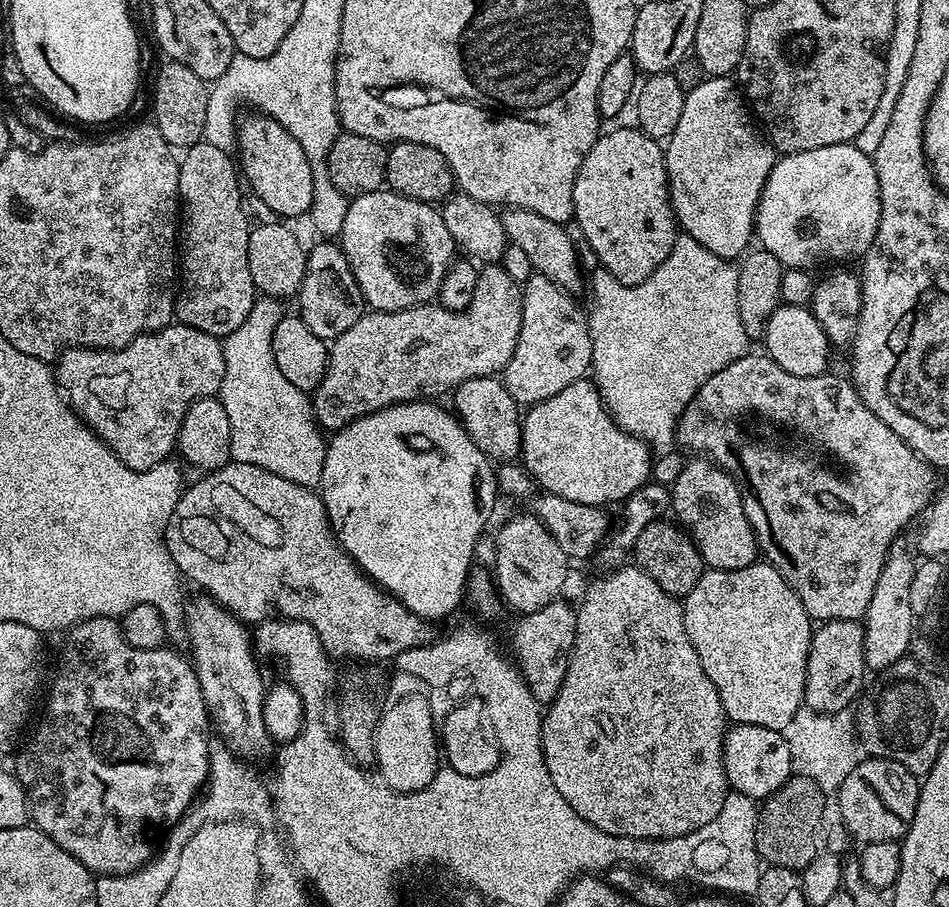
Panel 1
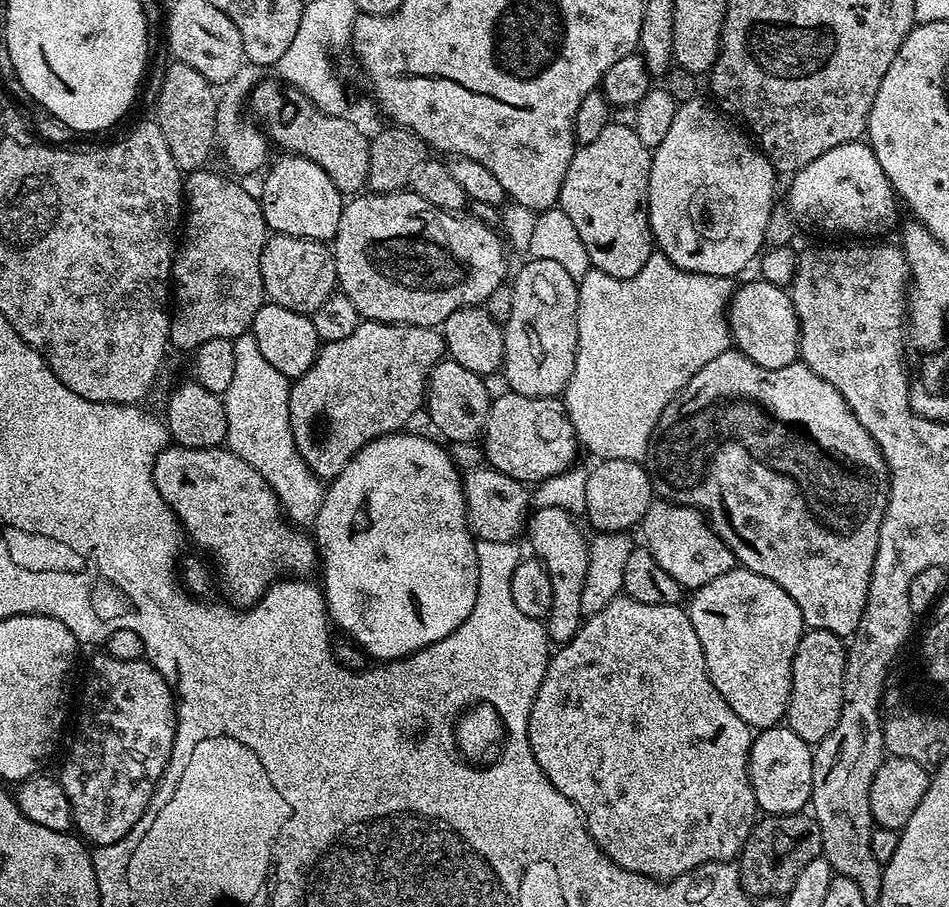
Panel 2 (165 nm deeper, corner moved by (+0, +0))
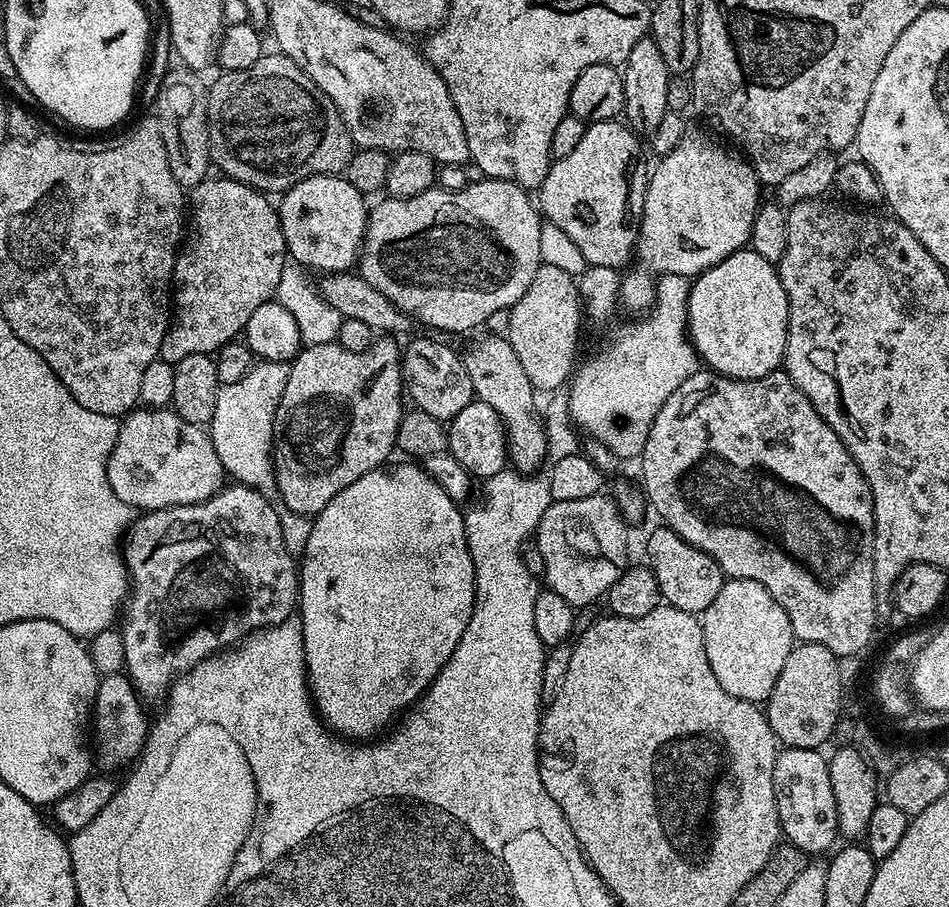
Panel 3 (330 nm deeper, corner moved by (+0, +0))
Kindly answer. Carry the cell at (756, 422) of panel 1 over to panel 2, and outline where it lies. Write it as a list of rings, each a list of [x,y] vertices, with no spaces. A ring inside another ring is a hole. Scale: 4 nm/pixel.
[[[729,350],[718,354],[718,358],[706,362],[706,366],[702,366],[702,370],[698,370],[698,374],[694,374],[694,378],[690,378],[690,382],[686,382],[684,389],[668,403],[662,418],[658,418],[658,426],[652,431],[652,441],[648,443],[646,469],[649,478],[652,480],[652,491],[659,499],[668,500],[672,504],[685,504],[703,512],[708,523],[718,534],[718,538],[722,538],[722,542],[726,542],[726,546],[736,556],[737,565],[742,568],[749,568],[754,574],[762,574],[762,578],[770,578],[770,582],[778,582],[778,586],[782,586],[782,590],[786,590],[786,594],[790,594],[790,598],[794,598],[794,602],[798,602],[798,610],[802,610],[802,618],[809,629],[821,628],[841,638],[851,637],[852,632],[858,630],[858,622],[862,622],[862,610],[866,606],[870,574],[876,557],[876,535],[880,533],[882,518],[888,505],[888,467],[874,442],[874,438],[870,438],[866,426],[862,426],[862,422],[858,422],[858,418],[854,418],[854,414],[846,400],[842,398],[842,394],[838,394],[838,390],[834,386],[830,386],[830,382],[826,382],[826,378],[814,374],[814,370],[810,370],[808,365],[803,362],[782,366],[778,370],[770,370],[766,366],[758,366],[758,362],[754,362],[749,356],[738,350]]]

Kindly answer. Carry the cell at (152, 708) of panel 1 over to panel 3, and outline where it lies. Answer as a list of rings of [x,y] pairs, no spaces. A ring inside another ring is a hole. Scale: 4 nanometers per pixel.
[[[117,674],[101,679],[100,685],[96,687],[96,699],[92,706],[94,728],[96,724],[94,756],[101,769],[127,769],[143,752],[150,731],[150,719],[148,720],[143,707],[145,708],[145,705],[127,675]]]

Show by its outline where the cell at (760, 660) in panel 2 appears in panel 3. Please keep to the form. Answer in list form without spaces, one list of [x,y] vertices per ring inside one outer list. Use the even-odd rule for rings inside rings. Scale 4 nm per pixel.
[[[725,579],[722,590],[718,590],[718,598],[710,602],[710,606],[702,614],[704,625],[704,641],[706,642],[706,658],[710,658],[710,670],[714,670],[714,678],[718,678],[718,686],[726,690],[726,694],[734,694],[734,698],[748,700],[751,704],[767,701],[774,690],[774,682],[778,682],[778,674],[782,674],[782,666],[794,646],[794,637],[790,618],[782,606],[762,586],[753,580]]]

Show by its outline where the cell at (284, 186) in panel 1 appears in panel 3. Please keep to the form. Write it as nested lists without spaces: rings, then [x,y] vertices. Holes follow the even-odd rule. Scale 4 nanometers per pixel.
[[[343,175],[311,176],[283,193],[278,200],[280,225],[287,255],[305,269],[314,268],[319,274],[347,272],[357,263],[364,231],[368,225],[369,205],[364,205],[365,193],[357,190]]]

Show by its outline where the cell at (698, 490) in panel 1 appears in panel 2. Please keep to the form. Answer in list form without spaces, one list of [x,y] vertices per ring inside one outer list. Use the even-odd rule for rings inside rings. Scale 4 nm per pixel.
[[[653,499],[642,521],[644,540],[648,552],[654,554],[654,562],[674,578],[685,590],[695,590],[714,582],[718,574],[726,574],[737,567],[736,556],[718,538],[703,512],[685,504],[672,504],[668,500]]]

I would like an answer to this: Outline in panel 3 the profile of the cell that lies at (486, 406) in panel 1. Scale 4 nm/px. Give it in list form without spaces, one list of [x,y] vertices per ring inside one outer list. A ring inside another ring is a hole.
[[[412,340],[402,348],[402,371],[404,391],[407,399],[412,400],[419,411],[430,414],[441,422],[453,420],[474,398],[470,374],[466,374],[461,353],[455,352],[440,340]]]

